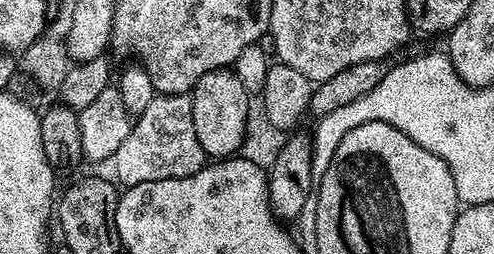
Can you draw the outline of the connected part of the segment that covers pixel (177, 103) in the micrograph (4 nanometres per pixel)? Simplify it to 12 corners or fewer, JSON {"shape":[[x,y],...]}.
{"shape":[[155,94],[112,166],[123,188],[206,166],[190,95]]}

